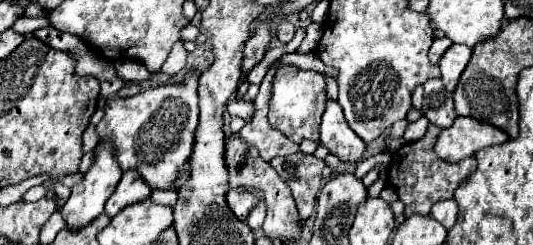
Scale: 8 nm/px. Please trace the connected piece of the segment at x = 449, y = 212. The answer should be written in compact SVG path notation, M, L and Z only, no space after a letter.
M454 199L450 201L438 201L434 207L432 207L432 213L430 213L436 221L440 221L446 229L452 229L454 223L456 223L456 215L458 215L458 205Z

